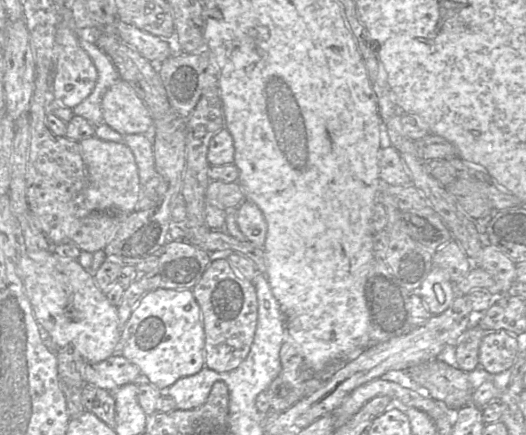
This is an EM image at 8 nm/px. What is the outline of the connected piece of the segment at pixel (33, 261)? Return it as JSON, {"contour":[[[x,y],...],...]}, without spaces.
{"contour":[[[43,250],[22,253],[18,259],[18,275],[30,301],[34,317],[41,329],[48,332],[53,342],[63,348],[73,345],[86,363],[95,364],[106,360],[120,347],[121,330],[118,309],[112,305],[95,283],[94,276],[85,270],[78,259],[63,258],[55,252]]]}

